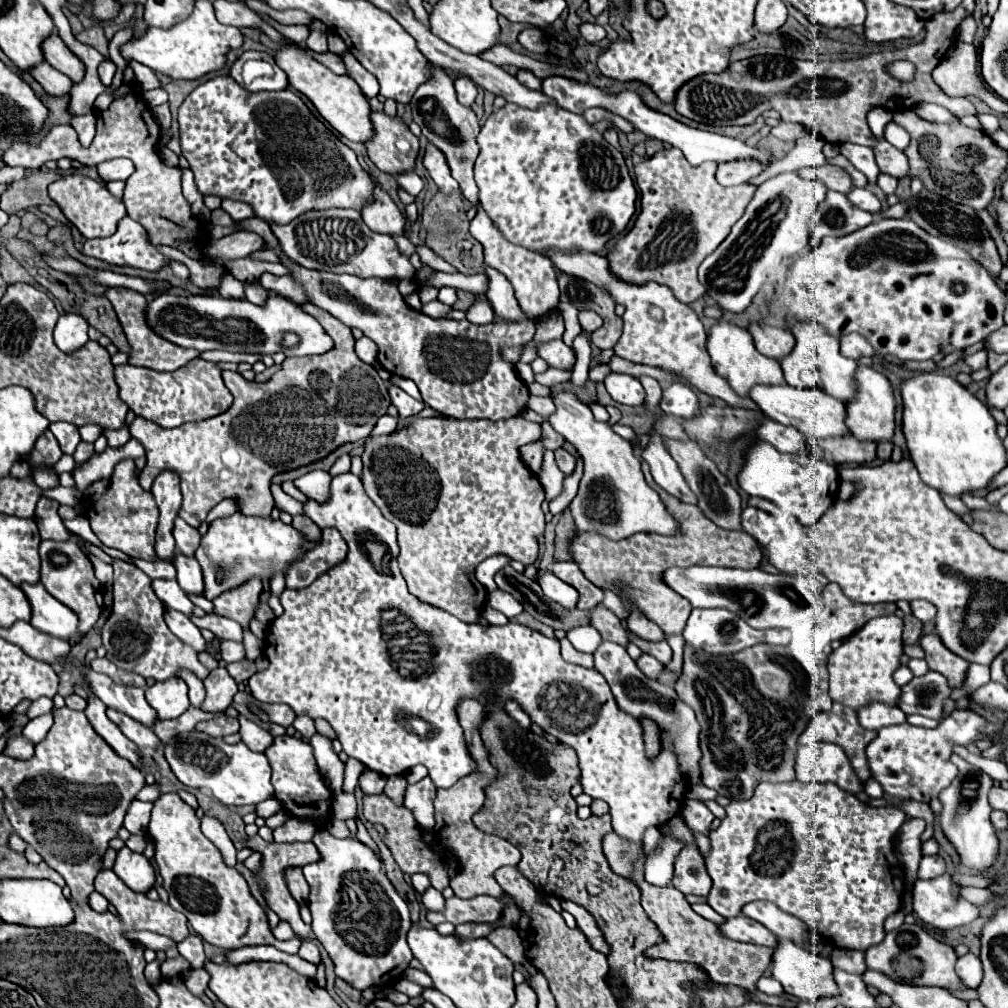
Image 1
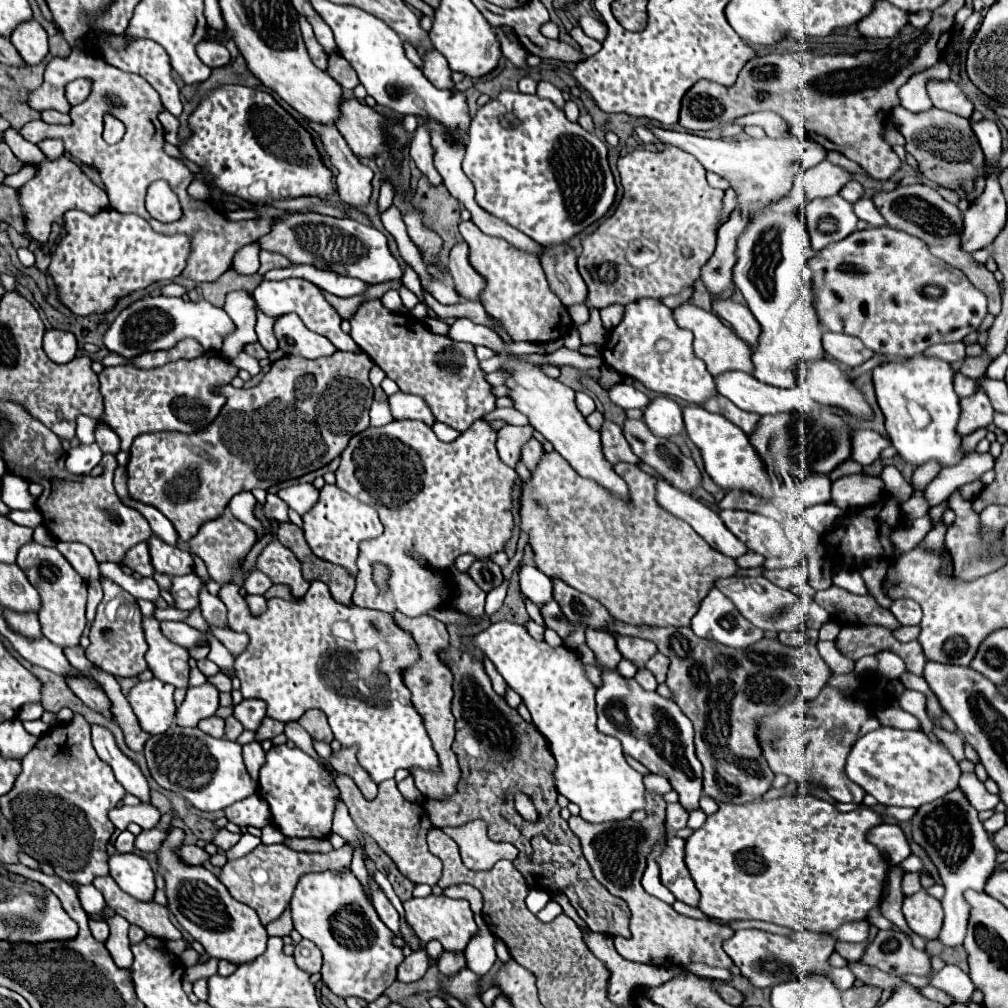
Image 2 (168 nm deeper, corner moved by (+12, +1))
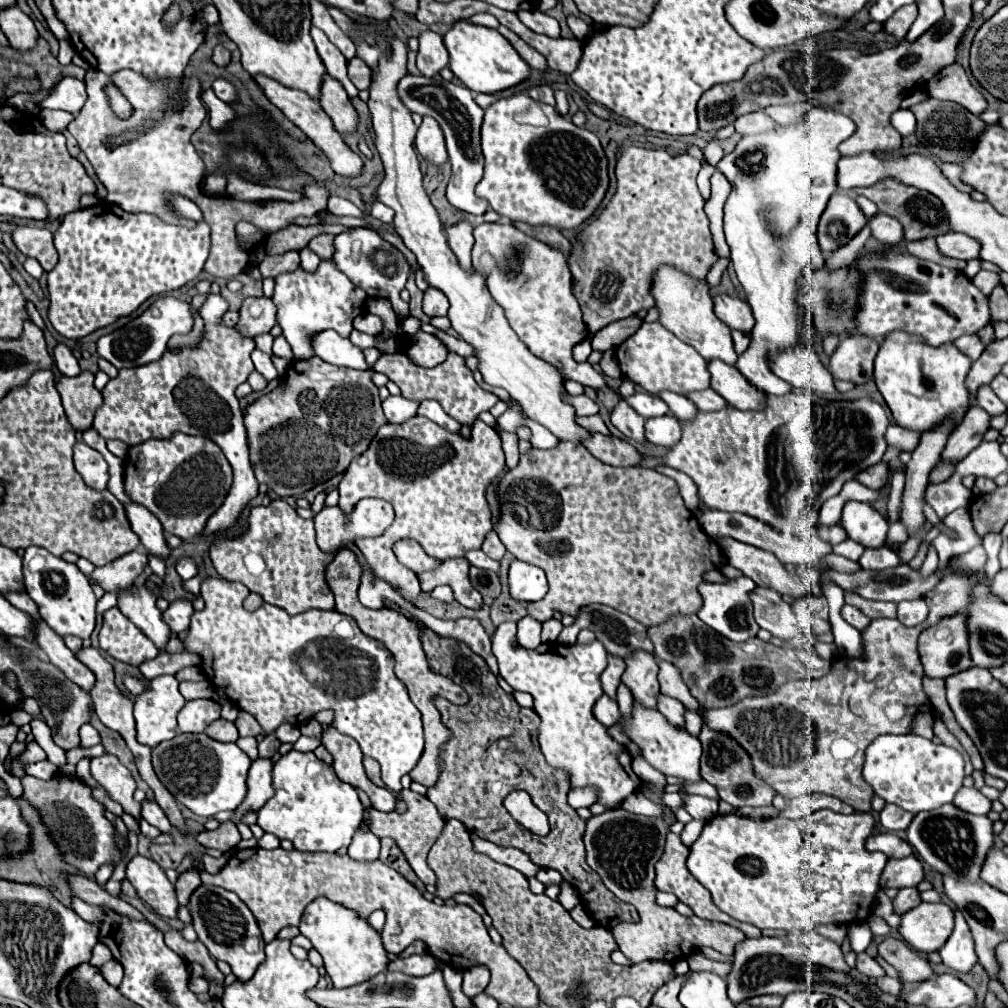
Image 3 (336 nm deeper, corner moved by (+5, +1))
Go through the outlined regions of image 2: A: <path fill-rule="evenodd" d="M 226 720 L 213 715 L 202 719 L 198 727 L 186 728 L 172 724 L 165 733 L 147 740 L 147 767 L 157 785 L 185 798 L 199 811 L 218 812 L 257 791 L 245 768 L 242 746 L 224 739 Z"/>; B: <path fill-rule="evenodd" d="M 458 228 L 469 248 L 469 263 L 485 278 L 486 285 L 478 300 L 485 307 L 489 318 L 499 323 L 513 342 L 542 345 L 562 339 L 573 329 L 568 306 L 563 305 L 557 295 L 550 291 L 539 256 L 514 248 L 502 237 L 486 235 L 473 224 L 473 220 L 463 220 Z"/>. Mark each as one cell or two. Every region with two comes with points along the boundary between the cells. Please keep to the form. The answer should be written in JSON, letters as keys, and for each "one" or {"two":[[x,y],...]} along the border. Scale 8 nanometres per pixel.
{"A":{"two":[[197,728],[213,736],[223,738]]},"B":"one"}

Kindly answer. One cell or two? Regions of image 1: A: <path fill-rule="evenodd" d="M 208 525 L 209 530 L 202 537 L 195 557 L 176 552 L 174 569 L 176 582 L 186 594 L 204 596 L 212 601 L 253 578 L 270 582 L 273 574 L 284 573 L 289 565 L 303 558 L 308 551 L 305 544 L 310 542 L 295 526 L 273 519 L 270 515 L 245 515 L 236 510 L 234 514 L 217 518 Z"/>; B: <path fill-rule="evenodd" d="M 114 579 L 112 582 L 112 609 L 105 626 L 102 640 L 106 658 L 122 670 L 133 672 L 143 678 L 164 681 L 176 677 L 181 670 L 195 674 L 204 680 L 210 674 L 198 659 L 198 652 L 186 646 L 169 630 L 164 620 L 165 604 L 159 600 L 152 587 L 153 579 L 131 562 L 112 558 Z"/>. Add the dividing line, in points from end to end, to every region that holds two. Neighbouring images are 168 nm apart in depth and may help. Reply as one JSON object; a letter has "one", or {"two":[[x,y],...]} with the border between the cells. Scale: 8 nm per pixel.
{"A":{"two":[[195,557],[202,572],[204,595]]},"B":"one"}

